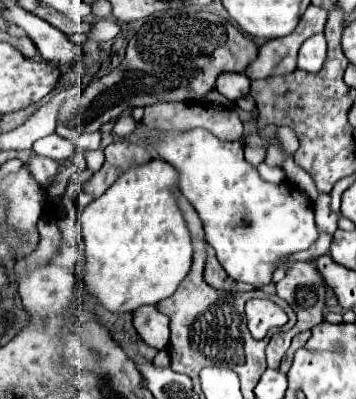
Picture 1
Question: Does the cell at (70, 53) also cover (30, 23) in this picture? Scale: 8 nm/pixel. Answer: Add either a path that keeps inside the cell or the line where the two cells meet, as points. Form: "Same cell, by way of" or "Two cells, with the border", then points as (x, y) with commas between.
Same cell, by way of (54, 36)

